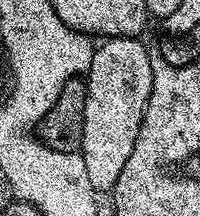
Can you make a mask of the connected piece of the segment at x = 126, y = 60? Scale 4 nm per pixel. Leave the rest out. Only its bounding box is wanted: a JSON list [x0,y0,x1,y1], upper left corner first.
[78,36,150,195]

